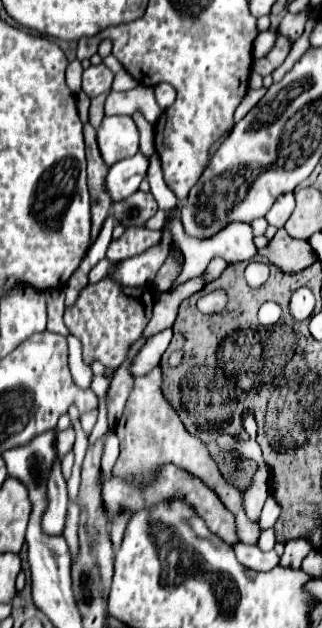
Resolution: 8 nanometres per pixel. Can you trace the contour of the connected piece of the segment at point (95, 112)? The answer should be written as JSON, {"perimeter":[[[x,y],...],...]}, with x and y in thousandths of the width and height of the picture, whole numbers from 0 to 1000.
{"perimeter":[[[335,148],[304,151],[304,154],[286,158],[286,167],[280,167],[280,196],[292,202],[304,202],[317,186],[323,186],[323,161],[329,161],[329,154],[335,154]]]}

